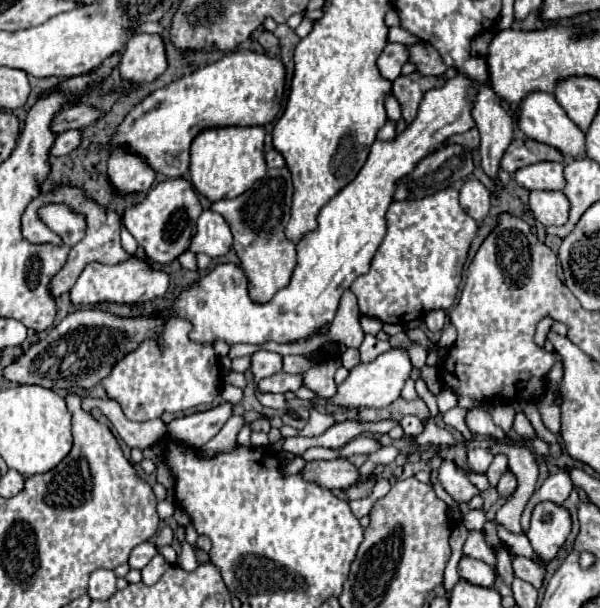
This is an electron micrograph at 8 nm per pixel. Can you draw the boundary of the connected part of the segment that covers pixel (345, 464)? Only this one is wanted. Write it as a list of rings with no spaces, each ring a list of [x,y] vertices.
[[[334,459],[334,461],[310,461],[302,469],[306,481],[314,481],[326,489],[348,489],[362,481],[362,475],[356,465],[348,459]]]

